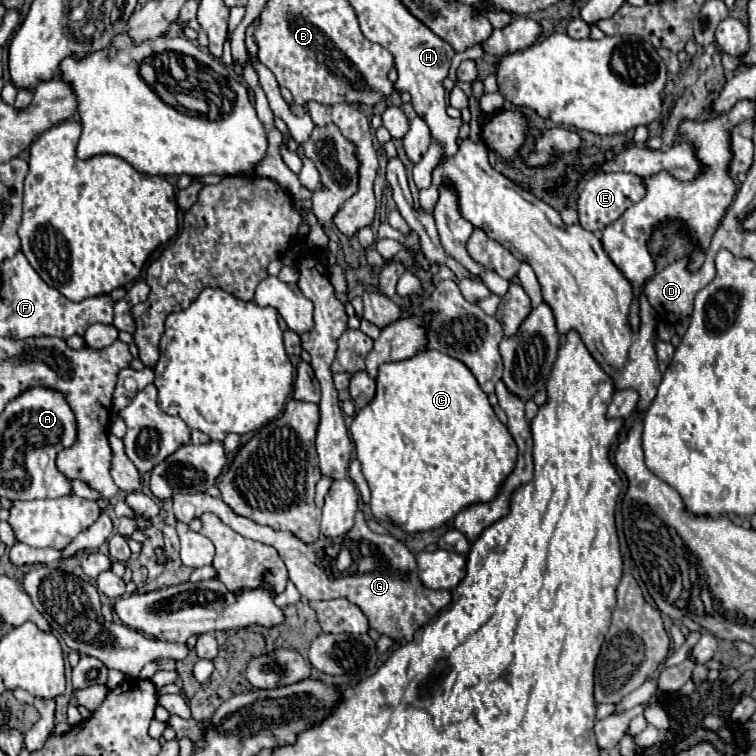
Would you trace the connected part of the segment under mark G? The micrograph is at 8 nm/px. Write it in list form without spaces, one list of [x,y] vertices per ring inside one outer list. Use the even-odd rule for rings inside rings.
[[[206,493],[174,495],[172,505],[174,505],[176,519],[182,523],[190,523],[194,517],[202,515],[204,511],[212,511],[240,535],[276,547],[278,555],[288,567],[290,581],[296,585],[302,597],[306,597],[308,601],[338,599],[338,597],[352,601],[364,611],[372,629],[376,629],[380,635],[388,635],[398,645],[410,643],[416,629],[426,625],[434,615],[438,615],[452,601],[450,591],[436,591],[424,587],[418,577],[416,557],[408,551],[408,547],[392,535],[374,533],[366,525],[362,511],[356,513],[356,523],[344,537],[336,537],[336,539],[320,537],[316,543],[306,545],[300,543],[292,533],[272,531],[270,527],[256,525],[250,519],[238,517],[236,513],[232,513],[232,509],[226,503],[222,503],[222,499],[208,497]],[[340,553],[350,555],[350,563],[346,559],[340,559]]]

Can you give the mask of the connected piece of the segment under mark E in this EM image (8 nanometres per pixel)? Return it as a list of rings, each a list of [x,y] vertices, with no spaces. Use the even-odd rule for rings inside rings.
[[[596,173],[586,181],[586,185],[584,185],[584,189],[582,189],[580,197],[578,197],[580,225],[586,231],[602,233],[628,207],[642,201],[644,195],[646,195],[646,185],[644,185],[644,179],[638,177],[638,175],[632,175],[632,173]]]

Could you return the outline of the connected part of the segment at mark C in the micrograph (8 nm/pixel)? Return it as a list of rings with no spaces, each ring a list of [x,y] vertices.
[[[434,349],[420,351],[414,357],[404,359],[404,361],[394,361],[394,363],[380,365],[378,377],[376,377],[376,395],[364,409],[360,409],[354,415],[354,421],[350,425],[350,435],[352,435],[354,447],[356,447],[356,459],[360,461],[362,473],[364,473],[368,485],[370,485],[370,491],[372,491],[370,507],[372,507],[374,517],[376,519],[390,519],[392,523],[396,523],[398,527],[402,527],[402,529],[406,529],[410,533],[414,533],[414,531],[430,531],[430,529],[442,527],[446,521],[454,519],[454,515],[460,513],[464,507],[468,507],[472,503],[492,501],[496,497],[496,493],[498,493],[500,483],[514,469],[516,455],[518,455],[518,449],[516,449],[516,443],[514,443],[512,435],[508,433],[506,425],[502,425],[500,419],[496,417],[492,405],[488,403],[486,393],[480,389],[480,385],[478,385],[476,377],[472,375],[472,371],[462,361],[458,361],[458,359],[454,359],[454,357],[446,355],[446,353],[434,351]]]

